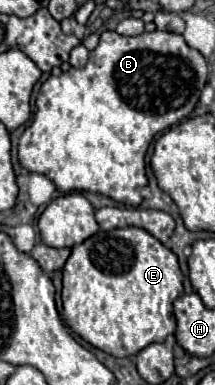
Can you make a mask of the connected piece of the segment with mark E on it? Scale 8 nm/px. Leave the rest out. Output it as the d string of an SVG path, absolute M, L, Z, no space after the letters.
M116 228L100 230L82 244L72 248L72 254L62 272L62 316L64 322L88 344L112 354L112 356L136 356L140 350L154 342L164 342L166 336L174 334L176 318L172 302L182 292L182 272L178 266L178 256L158 242L144 228Z

